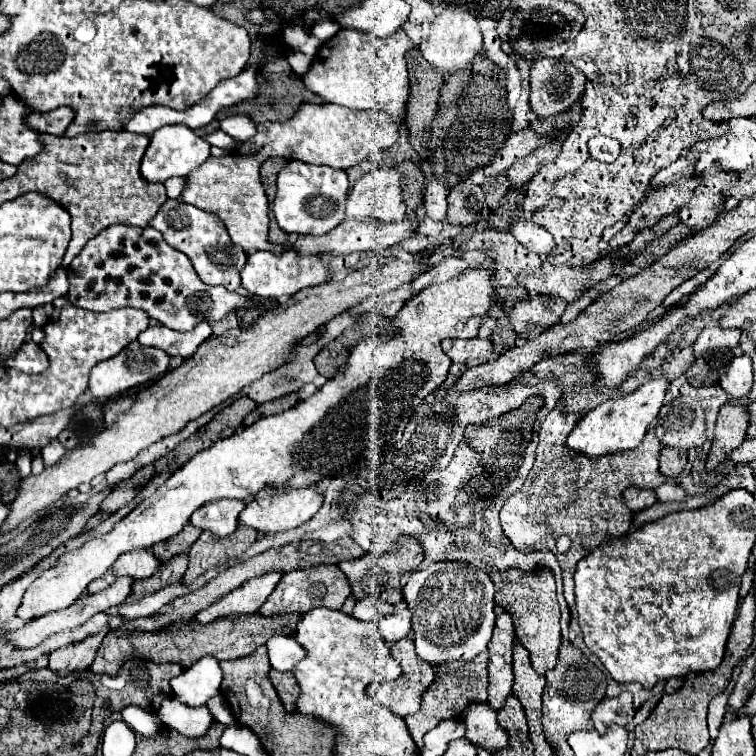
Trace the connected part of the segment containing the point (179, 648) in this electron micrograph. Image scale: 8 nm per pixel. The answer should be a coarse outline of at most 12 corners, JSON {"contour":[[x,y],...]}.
{"contour":[[300,614],[190,622],[154,634],[112,630],[90,670],[127,658],[192,666],[204,654],[252,654],[294,636]]}

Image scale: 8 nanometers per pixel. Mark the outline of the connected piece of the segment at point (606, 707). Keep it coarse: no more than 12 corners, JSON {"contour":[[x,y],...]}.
{"contour":[[630,692],[604,698],[592,712],[600,734],[634,718]]}

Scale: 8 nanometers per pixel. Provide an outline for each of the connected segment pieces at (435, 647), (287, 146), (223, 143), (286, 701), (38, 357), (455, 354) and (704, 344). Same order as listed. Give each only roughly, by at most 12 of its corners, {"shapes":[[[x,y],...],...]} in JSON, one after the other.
{"shapes":[[[470,562],[412,572],[416,654],[470,662],[494,630],[494,582]],[[302,104],[168,198],[218,214],[232,244],[268,240],[258,170],[282,157],[348,170],[398,140],[388,114]],[[222,130],[204,136],[206,142],[224,150],[236,150],[242,142]],[[270,670],[276,688],[286,714],[296,708],[300,694],[292,672]],[[32,340],[2,362],[24,374],[48,368],[44,350]],[[488,338],[444,340],[452,362],[470,364],[492,354]],[[704,328],[694,342],[694,356],[738,346],[738,328]]]}

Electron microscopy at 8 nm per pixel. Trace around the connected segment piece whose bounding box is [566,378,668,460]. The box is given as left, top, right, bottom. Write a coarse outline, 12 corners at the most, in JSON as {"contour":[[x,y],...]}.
{"contour":[[664,378],[606,400],[566,446],[592,460],[636,448],[662,408]]}

